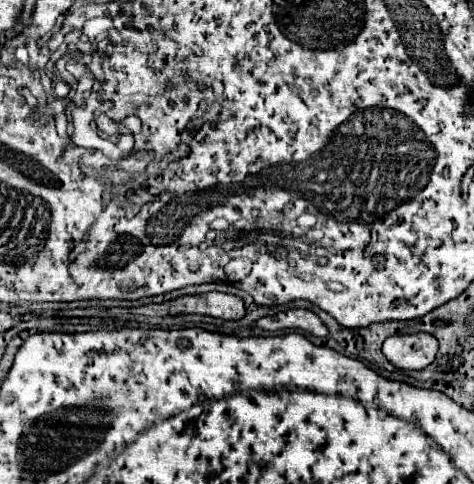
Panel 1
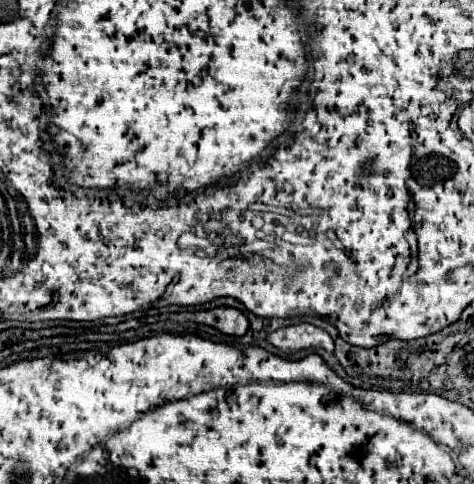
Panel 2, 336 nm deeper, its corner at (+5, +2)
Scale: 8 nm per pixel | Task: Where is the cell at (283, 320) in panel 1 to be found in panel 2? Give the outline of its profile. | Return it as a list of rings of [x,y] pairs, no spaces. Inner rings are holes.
[[[298,323],[298,325],[288,325],[272,331],[266,337],[274,347],[280,347],[282,351],[300,351],[300,349],[316,349],[322,347],[326,351],[334,351],[334,341],[332,337],[310,323]]]

